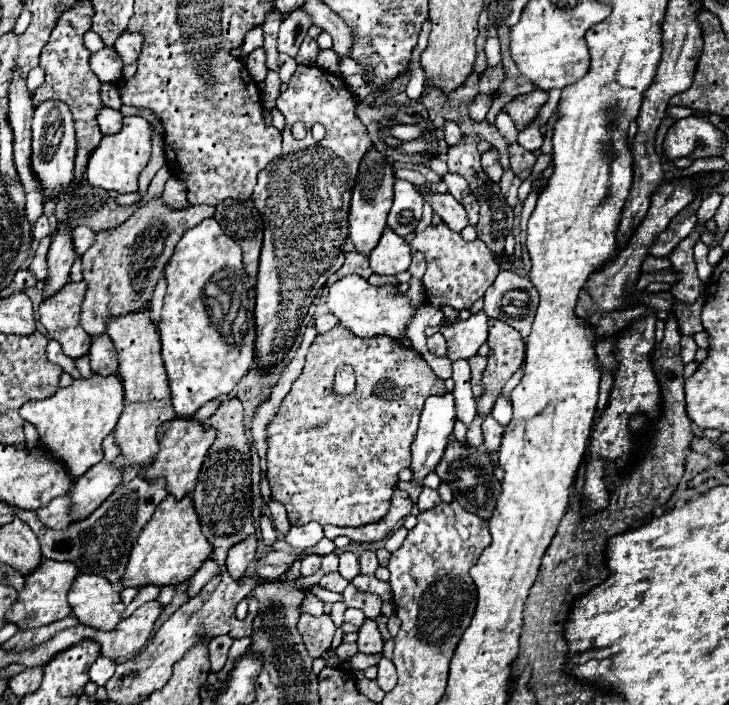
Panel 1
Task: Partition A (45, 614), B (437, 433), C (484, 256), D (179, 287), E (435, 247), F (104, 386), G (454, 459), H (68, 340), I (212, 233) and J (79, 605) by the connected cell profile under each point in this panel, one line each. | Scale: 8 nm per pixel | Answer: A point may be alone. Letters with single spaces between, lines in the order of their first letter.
A
B
C E
D I
F
G
H
J

